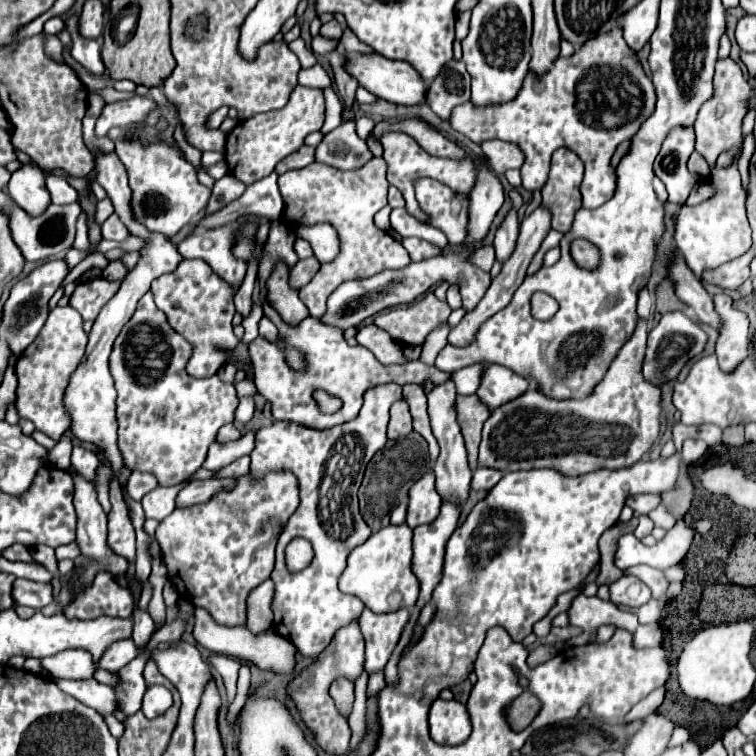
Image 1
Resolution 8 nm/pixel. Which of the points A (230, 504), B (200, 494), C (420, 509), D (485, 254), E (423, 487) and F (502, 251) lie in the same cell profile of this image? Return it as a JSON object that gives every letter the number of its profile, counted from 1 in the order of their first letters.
{"A":1,"B":2,"C":3,"D":4,"E":3,"F":5}

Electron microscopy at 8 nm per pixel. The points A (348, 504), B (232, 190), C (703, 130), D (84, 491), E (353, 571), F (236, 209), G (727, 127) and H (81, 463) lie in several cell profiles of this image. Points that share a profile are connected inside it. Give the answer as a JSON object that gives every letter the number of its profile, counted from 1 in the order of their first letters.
{"A":1,"B":2,"C":3,"D":4,"E":5,"F":6,"G":3,"H":7}

